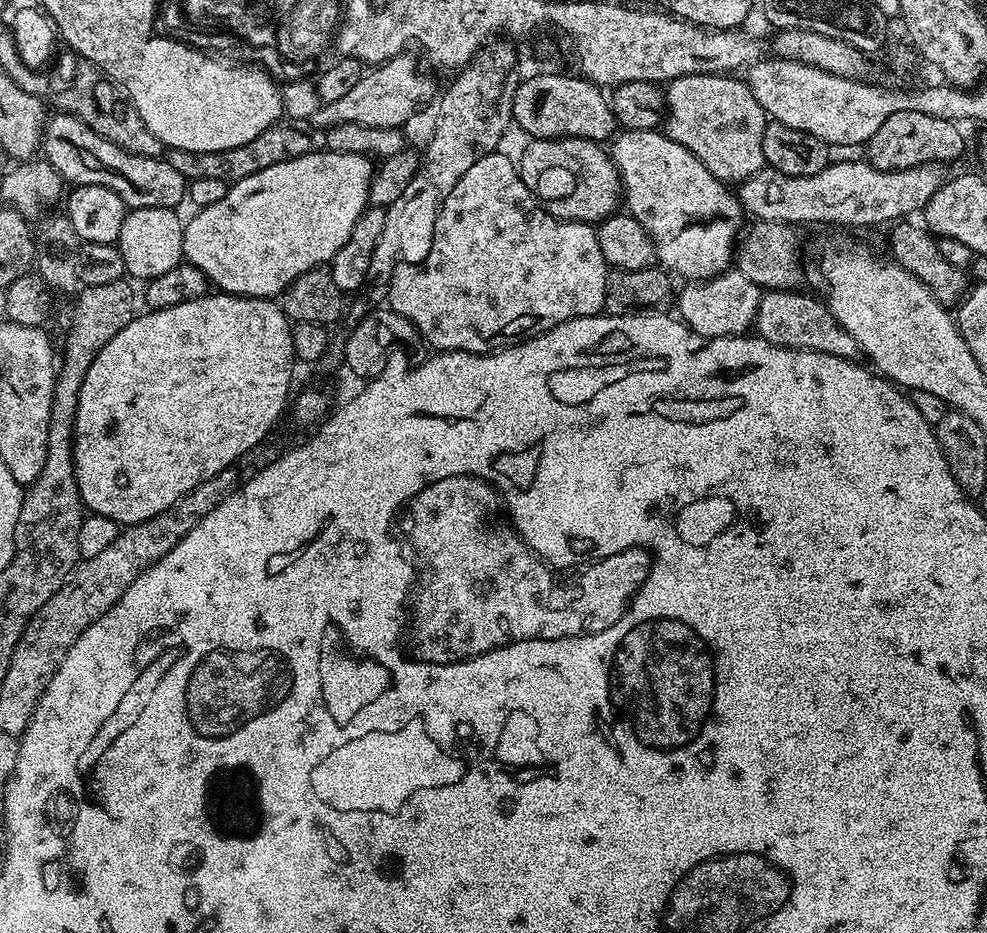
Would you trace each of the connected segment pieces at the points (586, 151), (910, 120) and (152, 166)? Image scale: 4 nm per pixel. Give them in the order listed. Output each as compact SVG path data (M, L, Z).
M563 136L560 140L529 139L527 143L518 155L520 177L549 214L596 226L621 207L620 171L597 141Z
M899 112L890 114L878 134L870 138L866 145L866 159L878 170L910 170L923 164L932 166L936 160L954 160L964 152L964 136L960 133L961 125L954 120L930 118L930 114L921 112Z
M56 114L44 125L42 156L69 185L93 184L106 186L122 198L125 209L170 208L184 204L186 181L167 158L130 154L114 142L102 138L93 128L71 114Z

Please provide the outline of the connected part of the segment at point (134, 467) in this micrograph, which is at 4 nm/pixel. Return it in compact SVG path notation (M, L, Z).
M227 292L199 296L169 308L154 308L145 311L145 316L133 315L132 321L92 359L90 370L82 382L82 390L76 407L76 427L72 437L72 461L76 464L77 490L83 507L89 513L110 518L121 526L146 522L166 509L172 508L186 493L206 482L214 474L233 467L239 456L247 454L264 440L284 412L284 403L288 400L288 391L292 388L292 324L279 303L272 298L258 296L230 296Z

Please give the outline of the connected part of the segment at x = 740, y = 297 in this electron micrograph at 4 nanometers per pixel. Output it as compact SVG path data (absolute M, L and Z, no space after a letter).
M726 270L707 281L689 281L676 296L681 321L702 337L745 335L755 323L762 290L741 272Z

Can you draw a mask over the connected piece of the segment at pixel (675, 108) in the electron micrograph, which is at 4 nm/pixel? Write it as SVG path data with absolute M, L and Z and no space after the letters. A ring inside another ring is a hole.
M715 72L680 76L667 81L664 93L666 135L686 146L708 167L710 174L725 182L739 182L765 167L762 134L769 122L747 83L734 77Z

